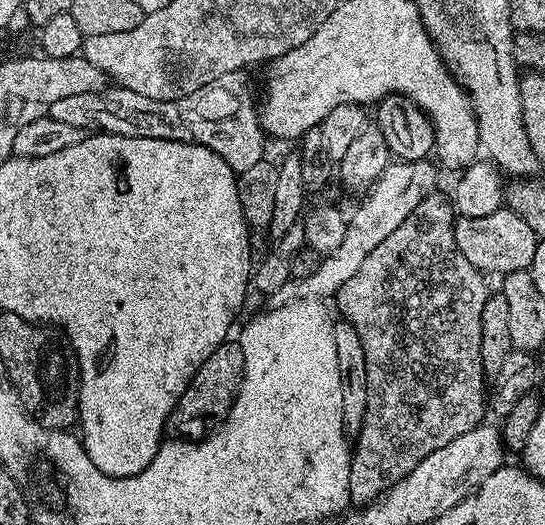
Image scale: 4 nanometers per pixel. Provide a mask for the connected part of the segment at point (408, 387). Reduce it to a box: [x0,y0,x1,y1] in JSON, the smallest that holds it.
[334,193,489,505]

